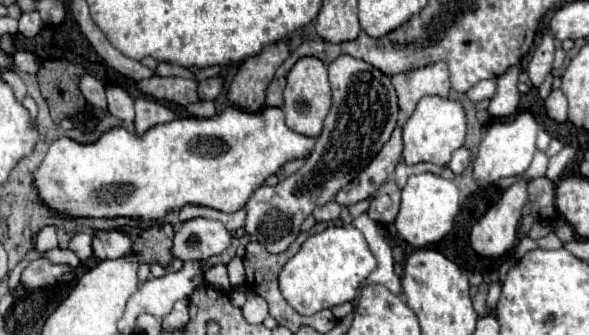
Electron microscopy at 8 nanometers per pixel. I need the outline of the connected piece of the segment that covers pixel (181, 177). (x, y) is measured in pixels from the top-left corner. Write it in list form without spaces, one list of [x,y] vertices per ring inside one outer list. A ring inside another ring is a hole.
[[[229,107],[221,115],[209,119],[183,117],[171,123],[155,125],[143,135],[129,133],[119,125],[101,133],[93,143],[79,143],[71,137],[61,137],[51,143],[43,163],[33,173],[33,183],[37,187],[39,199],[51,211],[67,219],[129,217],[155,221],[163,219],[169,211],[181,209],[185,205],[203,205],[231,213],[241,209],[251,193],[261,187],[269,175],[275,175],[285,161],[307,157],[313,149],[313,143],[313,139],[293,133],[285,125],[283,111],[279,107],[265,107],[257,115],[245,113],[237,107]]]

